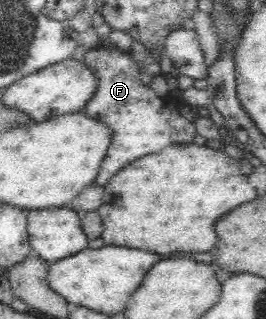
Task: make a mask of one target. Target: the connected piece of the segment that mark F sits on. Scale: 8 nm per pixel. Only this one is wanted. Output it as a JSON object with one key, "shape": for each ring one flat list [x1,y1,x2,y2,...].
{"shape":[[94,47,84,55,82,63,85,63,94,72,94,76,98,77,98,88,80,112,105,123,113,131,112,141,106,149,106,155,96,176,96,185,100,187,106,185,106,181,112,179,122,167,126,167,128,163,132,163,142,155,162,151,168,143,184,143,184,139,186,143,192,143,196,135,194,123,190,123,188,117,176,111,178,105,176,99,168,95,166,103,166,99,164,97,160,99,150,85,142,84,138,65,128,53,118,49,106,50]]}

